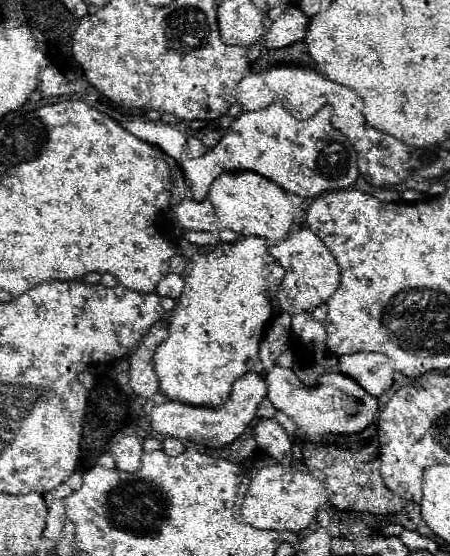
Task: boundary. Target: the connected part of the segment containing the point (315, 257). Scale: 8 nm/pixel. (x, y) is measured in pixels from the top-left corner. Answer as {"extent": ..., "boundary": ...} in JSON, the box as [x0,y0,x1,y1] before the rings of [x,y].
{"extent":[269,227,339,315],"boundary":[[[303,227],[281,241],[269,243],[269,253],[285,271],[283,279],[279,281],[279,287],[275,289],[275,299],[283,311],[291,315],[311,311],[313,307],[325,303],[335,293],[339,285],[339,265],[311,229]]]}

